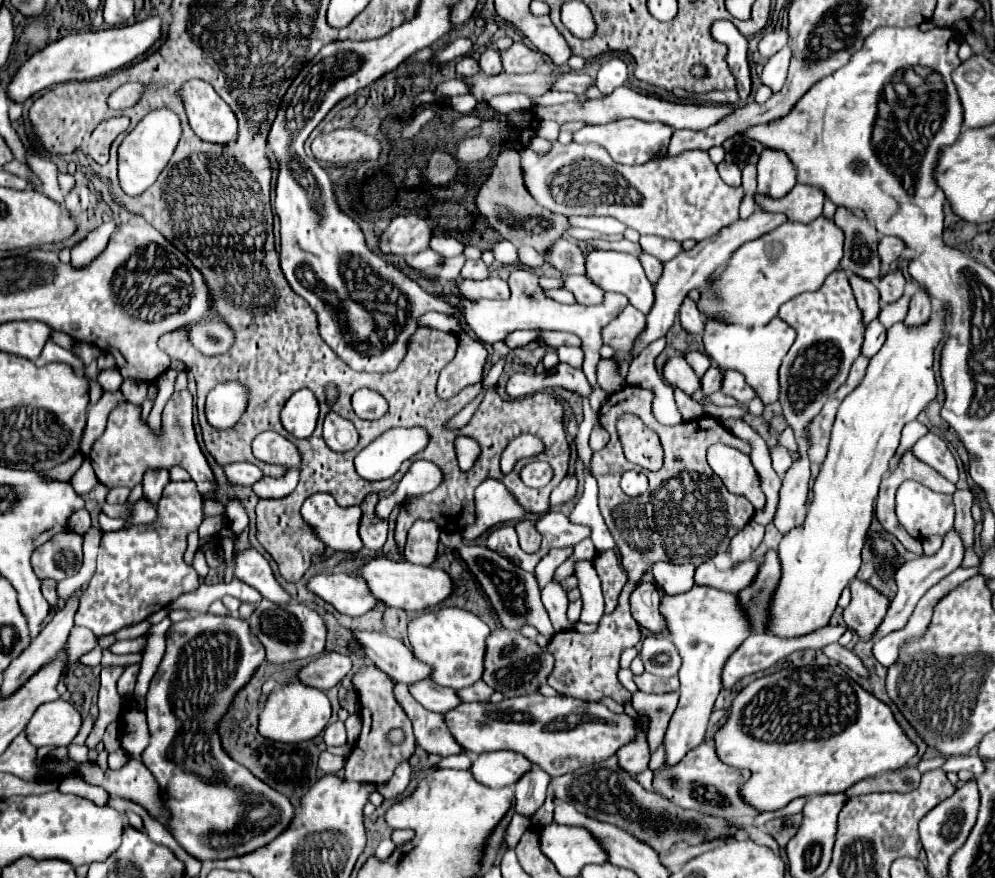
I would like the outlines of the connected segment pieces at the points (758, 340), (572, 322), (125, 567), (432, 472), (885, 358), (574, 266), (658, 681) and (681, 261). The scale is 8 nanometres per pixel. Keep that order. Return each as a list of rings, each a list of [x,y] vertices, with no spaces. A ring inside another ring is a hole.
[[[778,317],[772,319],[766,327],[756,329],[756,333],[748,333],[742,337],[732,337],[726,331],[728,327],[722,323],[714,323],[708,321],[706,323],[706,335],[704,335],[704,347],[710,359],[716,361],[718,367],[722,369],[736,369],[744,375],[744,379],[748,381],[748,385],[752,385],[752,389],[756,389],[756,395],[762,399],[764,405],[776,403],[778,401],[778,367],[784,359],[784,355],[788,353],[790,345],[794,343],[794,329],[780,321]]]
[[[514,269],[507,282],[510,291],[512,291],[512,297],[508,301],[488,301],[488,299],[468,301],[466,297],[460,297],[460,293],[456,293],[456,295],[434,293],[434,295],[452,307],[458,307],[466,327],[470,327],[482,343],[496,343],[516,329],[558,329],[558,331],[576,333],[582,339],[584,353],[588,353],[588,357],[584,357],[582,371],[588,377],[588,383],[592,387],[596,387],[598,385],[596,383],[596,367],[602,359],[600,357],[600,349],[602,349],[600,329],[618,317],[618,313],[628,305],[628,299],[620,293],[604,293],[604,301],[600,305],[592,305],[592,307],[578,305],[578,303],[562,305],[562,303],[556,303],[552,299],[546,299],[542,295],[540,285],[538,285],[538,277],[526,269]]]
[[[182,481],[182,483],[168,483],[164,487],[162,497],[156,505],[158,521],[152,525],[130,525],[116,533],[104,533],[100,541],[98,551],[98,569],[94,577],[88,583],[88,589],[84,591],[80,599],[80,609],[76,613],[76,625],[88,627],[94,635],[110,635],[120,631],[122,627],[134,625],[150,617],[152,613],[160,611],[162,607],[176,601],[180,595],[194,593],[200,587],[198,573],[184,561],[186,553],[186,535],[190,531],[196,531],[202,523],[202,495],[196,489],[194,481]]]
[[[424,459],[414,461],[406,471],[406,475],[402,477],[402,481],[398,483],[398,487],[388,497],[378,501],[376,513],[380,517],[388,517],[396,505],[402,505],[402,501],[410,497],[426,495],[434,491],[440,483],[442,483],[442,473],[432,461],[424,461]]]
[[[936,309],[924,325],[908,327],[904,321],[892,325],[888,329],[888,337],[882,349],[874,357],[870,357],[864,379],[842,401],[832,427],[828,455],[812,485],[812,497],[808,503],[804,525],[798,525],[796,529],[788,531],[778,547],[778,555],[782,561],[782,579],[772,599],[772,617],[768,621],[766,633],[778,637],[800,637],[828,625],[842,589],[852,583],[860,569],[860,551],[864,547],[864,539],[874,517],[874,499],[878,497],[880,481],[888,473],[890,461],[898,451],[900,431],[908,421],[914,421],[926,409],[926,405],[934,401],[938,393],[932,361],[936,347],[946,337],[946,329],[948,313],[944,313],[944,309]]]
[[[560,237],[560,241],[556,241],[556,245],[552,245],[552,249],[548,249],[548,253],[544,253],[542,257],[544,263],[556,267],[564,277],[572,273],[584,273],[584,253],[576,241],[570,241],[566,237]]]
[[[642,673],[638,677],[634,677],[636,685],[640,691],[644,693],[668,693],[668,691],[678,691],[678,677],[670,677],[670,679],[662,679],[650,673]]]
[[[756,211],[754,215],[750,215],[746,221],[738,219],[736,225],[728,225],[728,229],[722,229],[720,233],[716,233],[716,237],[708,237],[700,243],[696,243],[690,251],[682,251],[678,253],[674,259],[666,261],[664,263],[664,271],[662,271],[662,277],[658,281],[658,285],[654,287],[654,293],[656,293],[656,301],[650,309],[650,313],[646,315],[646,327],[644,327],[644,333],[640,333],[640,337],[634,341],[632,345],[632,359],[638,357],[652,341],[660,339],[660,337],[666,337],[666,333],[670,331],[670,327],[674,325],[674,319],[676,319],[676,313],[684,301],[684,297],[696,289],[696,287],[704,287],[708,283],[708,279],[714,275],[714,271],[718,267],[722,267],[728,257],[740,247],[744,245],[746,241],[752,241],[752,239],[758,239],[760,235],[776,229],[778,225],[782,225],[786,221],[786,217],[782,213],[764,213],[764,211]]]

